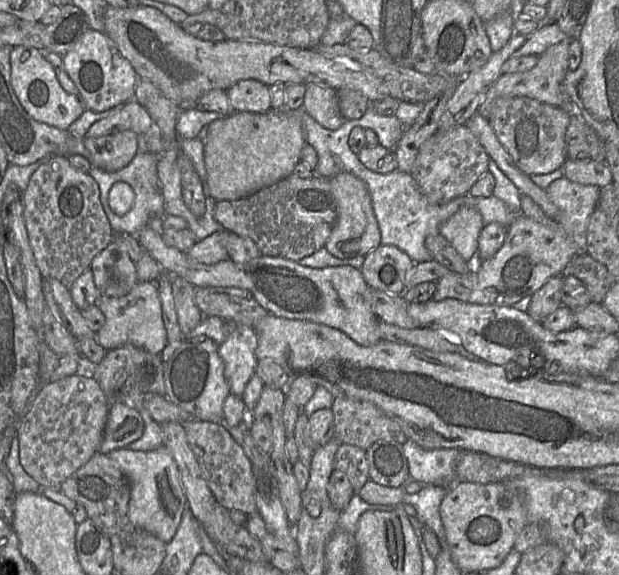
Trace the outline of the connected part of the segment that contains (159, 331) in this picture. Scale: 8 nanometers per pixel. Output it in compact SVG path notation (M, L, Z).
M138 281L127 295L119 298L99 297L95 304L105 317L105 323L97 331L96 337L106 352L128 345L143 348L157 355L163 351L167 333L156 283Z

